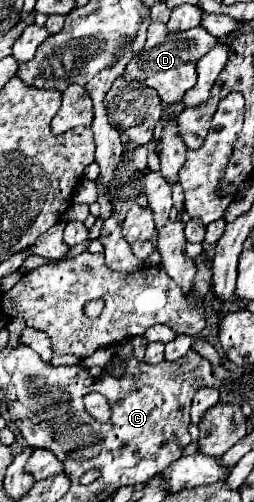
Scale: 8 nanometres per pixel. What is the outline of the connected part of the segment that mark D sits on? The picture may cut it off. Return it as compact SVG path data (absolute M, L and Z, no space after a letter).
M150 23L148 27L148 39L140 55L134 55L132 61L126 67L128 79L136 79L144 83L146 87L152 87L158 91L160 99L168 105L178 103L182 95L196 85L196 61L206 55L214 45L216 37L210 35L204 27L194 27L180 33L168 33L164 23Z

